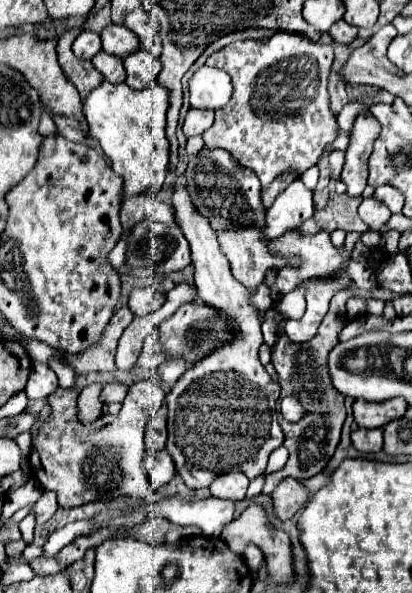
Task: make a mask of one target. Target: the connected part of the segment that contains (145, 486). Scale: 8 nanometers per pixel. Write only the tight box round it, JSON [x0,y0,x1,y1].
[32,381,164,507]

